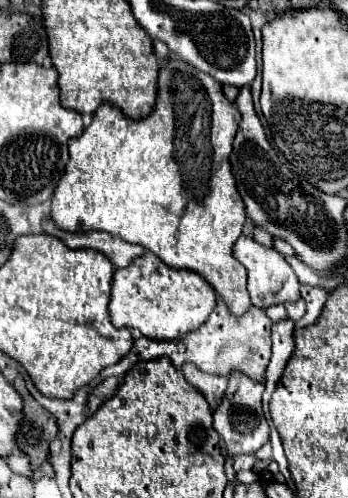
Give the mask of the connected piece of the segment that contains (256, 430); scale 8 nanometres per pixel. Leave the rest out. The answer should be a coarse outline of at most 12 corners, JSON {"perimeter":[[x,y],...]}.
{"perimeter":[[240,373],[214,411],[226,441],[226,475],[234,455],[256,453],[270,441],[262,413],[264,385]]}

